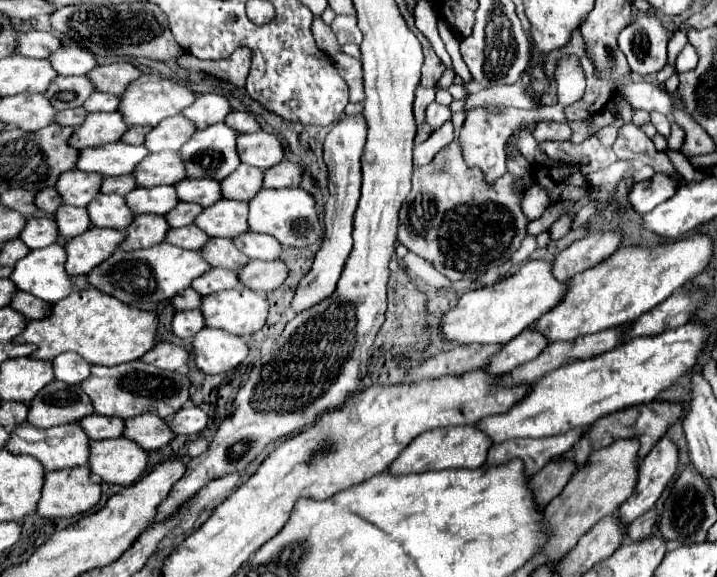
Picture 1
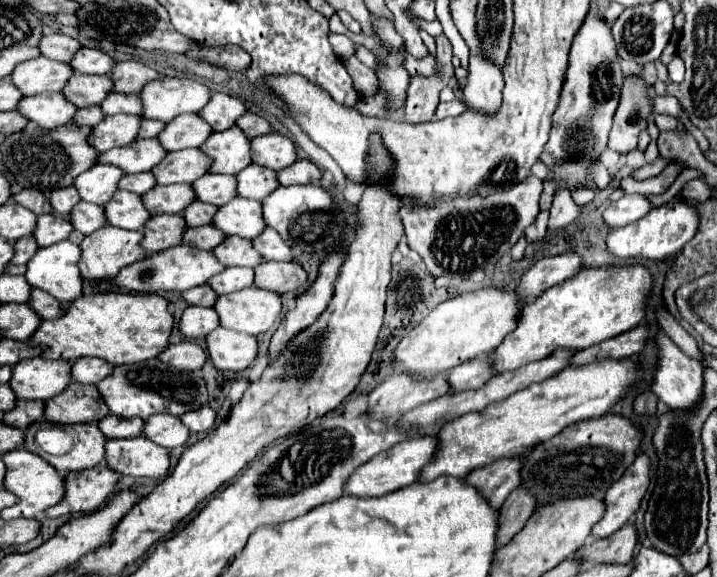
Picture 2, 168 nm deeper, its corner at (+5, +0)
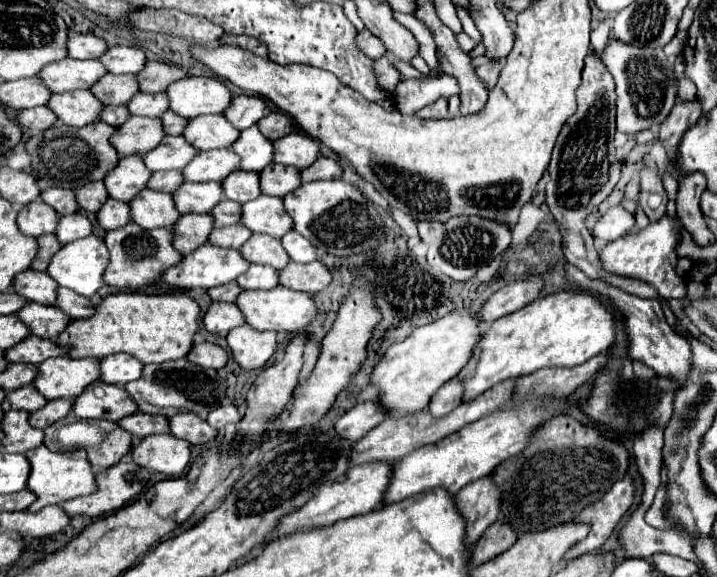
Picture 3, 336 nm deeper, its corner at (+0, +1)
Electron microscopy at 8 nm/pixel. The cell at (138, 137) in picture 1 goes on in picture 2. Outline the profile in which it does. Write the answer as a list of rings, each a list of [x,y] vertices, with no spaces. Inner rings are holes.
[[[142,119],[142,127],[140,127],[140,135],[138,139],[146,139],[146,137],[158,137],[160,131],[166,127],[164,121],[158,119]]]

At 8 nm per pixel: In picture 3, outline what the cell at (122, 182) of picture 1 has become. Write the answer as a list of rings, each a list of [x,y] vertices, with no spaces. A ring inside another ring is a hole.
[[[179,170],[169,172],[153,172],[149,178],[149,188],[159,192],[173,192],[183,182],[183,176]]]

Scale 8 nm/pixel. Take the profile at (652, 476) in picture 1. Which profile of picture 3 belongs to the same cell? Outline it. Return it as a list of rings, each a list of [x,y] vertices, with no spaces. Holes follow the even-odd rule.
[[[625,474],[625,478],[621,482],[615,482],[613,488],[599,502],[593,502],[593,506],[587,506],[577,516],[577,522],[591,522],[591,532],[577,546],[573,546],[565,554],[565,558],[571,560],[581,554],[599,550],[607,542],[607,538],[613,534],[619,520],[631,508],[633,496],[635,496],[633,476]]]

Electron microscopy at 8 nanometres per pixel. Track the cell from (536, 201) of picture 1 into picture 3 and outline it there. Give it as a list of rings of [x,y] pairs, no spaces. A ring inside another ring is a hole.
[[[591,48],[589,54],[585,56],[581,86],[577,88],[577,112],[563,126],[553,148],[553,158],[549,164],[549,182],[547,182],[547,208],[561,226],[563,252],[567,262],[577,266],[589,278],[603,280],[619,290],[625,290],[641,298],[651,298],[663,304],[665,298],[661,298],[657,290],[653,290],[653,286],[649,286],[647,282],[635,278],[621,278],[619,274],[609,274],[601,266],[601,260],[597,258],[597,250],[593,246],[593,236],[587,232],[583,224],[583,220],[591,214],[591,210],[597,208],[613,192],[621,176],[613,148],[615,100],[617,96],[615,96],[613,76],[603,64],[601,54],[597,54]]]

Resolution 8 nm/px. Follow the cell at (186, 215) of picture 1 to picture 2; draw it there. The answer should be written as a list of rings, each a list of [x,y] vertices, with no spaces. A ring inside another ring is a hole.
[[[196,201],[182,215],[184,215],[184,219],[188,219],[188,227],[202,227],[202,225],[210,225],[212,223],[212,217],[214,217],[216,211],[218,211],[216,205]]]

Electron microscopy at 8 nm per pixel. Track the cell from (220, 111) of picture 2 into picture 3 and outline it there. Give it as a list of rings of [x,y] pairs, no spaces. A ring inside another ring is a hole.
[[[245,94],[233,96],[233,102],[223,112],[223,116],[233,126],[237,126],[237,130],[245,130],[257,124],[257,120],[261,120],[265,114],[267,114],[265,100],[261,96],[245,96]]]

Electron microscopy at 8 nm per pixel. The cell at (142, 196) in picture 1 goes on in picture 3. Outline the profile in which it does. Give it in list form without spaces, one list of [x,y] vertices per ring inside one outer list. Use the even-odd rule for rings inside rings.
[[[183,182],[181,190],[173,192],[177,212],[181,214],[189,214],[189,212],[207,214],[223,198],[225,194],[221,188],[221,182],[207,182],[207,184]]]

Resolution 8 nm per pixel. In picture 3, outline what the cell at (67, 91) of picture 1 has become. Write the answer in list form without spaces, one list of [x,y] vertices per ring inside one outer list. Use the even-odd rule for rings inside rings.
[[[105,74],[105,78],[101,78],[101,82],[95,82],[91,86],[91,92],[97,94],[97,98],[105,106],[107,104],[127,104],[137,90],[139,88],[137,88],[135,74],[125,74],[125,76]]]

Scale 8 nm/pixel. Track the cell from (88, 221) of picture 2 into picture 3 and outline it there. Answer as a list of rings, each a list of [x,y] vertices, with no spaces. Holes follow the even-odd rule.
[[[109,198],[105,202],[105,206],[101,206],[101,210],[97,210],[97,222],[105,230],[115,230],[115,228],[125,226],[129,222],[127,202],[119,202],[119,200]]]

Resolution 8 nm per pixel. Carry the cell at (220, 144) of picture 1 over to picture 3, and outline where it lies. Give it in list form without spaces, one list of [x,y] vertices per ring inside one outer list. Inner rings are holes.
[[[251,126],[241,132],[241,138],[233,142],[231,148],[241,158],[241,170],[263,170],[267,164],[273,162],[273,146],[271,142],[259,132],[257,126]]]

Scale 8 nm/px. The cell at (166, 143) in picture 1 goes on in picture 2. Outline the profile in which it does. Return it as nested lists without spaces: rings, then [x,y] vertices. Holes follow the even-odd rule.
[[[184,113],[166,125],[166,129],[162,131],[158,139],[160,143],[164,143],[164,147],[170,147],[168,151],[176,151],[176,149],[186,149],[186,147],[200,147],[212,133],[214,129],[200,115]]]

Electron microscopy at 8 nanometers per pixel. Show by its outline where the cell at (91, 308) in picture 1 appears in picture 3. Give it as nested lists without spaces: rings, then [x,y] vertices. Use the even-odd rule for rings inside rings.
[[[119,292],[105,296],[95,314],[81,320],[71,320],[57,336],[57,344],[65,346],[71,358],[87,358],[79,354],[99,354],[91,358],[105,358],[109,354],[133,354],[139,362],[165,362],[183,358],[191,348],[191,338],[197,332],[199,306],[187,294],[143,294]]]

